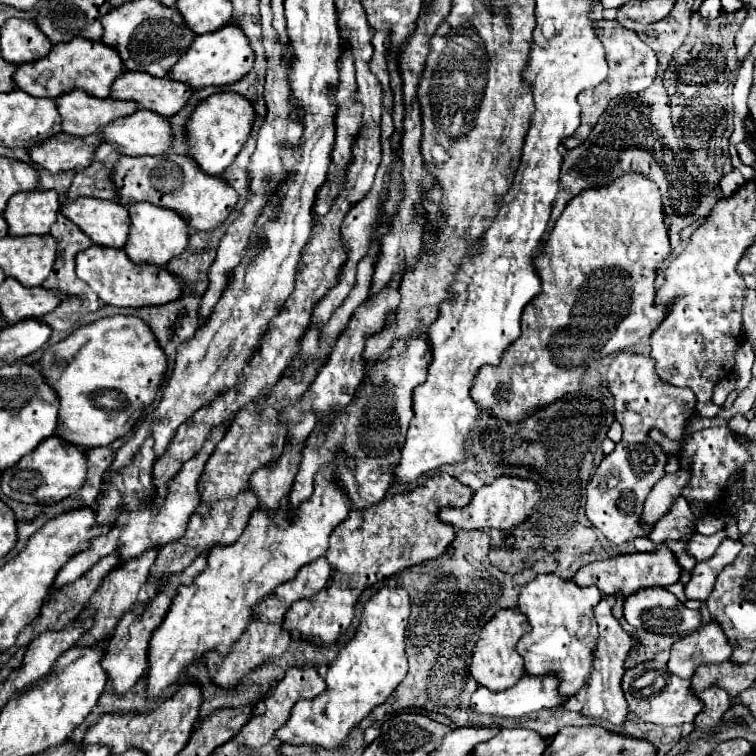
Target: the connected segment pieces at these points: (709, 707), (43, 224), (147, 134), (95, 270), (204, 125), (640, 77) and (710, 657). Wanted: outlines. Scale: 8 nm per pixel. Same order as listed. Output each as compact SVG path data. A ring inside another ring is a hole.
M711 685L711 689L703 689L703 693L699 693L699 697L705 703L705 709L695 717L693 725L703 725L703 729L707 729L707 725L719 725L723 713L731 707L727 693L723 693L723 689L715 689L715 685Z
M25 191L15 193L7 209L3 211L3 219L9 225L11 237L27 237L27 235L47 235L51 225L57 221L59 211L59 195L55 191Z
M139 109L119 121L101 129L101 141L115 145L121 155L143 157L143 155L163 155L171 147L173 135L165 117L159 113Z
M91 245L89 249L77 253L77 277L83 279L99 299L107 305L115 307L149 307L149 305L165 305L175 301L175 297L183 295L183 281L171 275L165 267L155 267L147 263L133 263L123 249L111 249L101 245Z
M215 93L211 97L203 99L195 107L195 111L191 113L191 117L185 125L185 137L187 137L187 145L189 145L187 155L191 155L191 159L195 159L195 163L199 165L199 169L203 169L203 173L219 177L233 163L233 159L239 155L241 147L245 145L245 141L251 133L253 119L255 119L255 111L253 111L251 103L245 101L237 93Z
M605 19L597 21L595 23L595 33L599 33L599 41L603 41L603 49L605 49L605 57L607 57L607 65L609 65L609 75L603 83L599 83L597 87L589 89L589 91L583 91L579 95L581 125L579 125L577 133L573 133L571 137L567 137L563 141L563 145L567 149L577 147L579 143L583 143L587 139L587 135L595 127L601 113L607 110L613 97L623 95L623 93L639 93L639 91L647 89L653 83L655 75L657 75L657 57L655 57L653 49L649 45L645 45L633 31L621 27L619 21L605 21Z
M711 619L707 625L701 625L699 631L687 633L673 643L667 667L673 675L691 679L701 663L721 663L731 657L731 651L733 647L727 645L723 629Z

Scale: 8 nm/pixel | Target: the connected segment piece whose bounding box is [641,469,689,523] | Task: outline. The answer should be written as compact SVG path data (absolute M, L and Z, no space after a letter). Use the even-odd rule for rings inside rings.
M679 469L677 473L667 473L661 481L657 481L645 501L641 519L645 523L655 523L665 513L669 513L673 501L681 495L681 489L683 489L683 485L687 485L687 481L689 481L689 469Z

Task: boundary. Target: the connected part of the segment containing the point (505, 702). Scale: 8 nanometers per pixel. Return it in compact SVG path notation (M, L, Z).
M547 673L547 677L523 675L517 681L517 685L513 685L511 689L505 689L501 693L491 693L489 689L479 687L471 697L471 707L477 713L491 713L491 715L499 715L499 717L523 717L523 715L531 715L541 709L553 709L559 705L563 705L563 697L559 697L559 677L555 677L555 673Z

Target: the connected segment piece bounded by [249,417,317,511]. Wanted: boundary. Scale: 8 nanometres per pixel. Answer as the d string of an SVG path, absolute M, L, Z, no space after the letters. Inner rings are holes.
M305 417L303 421L299 421L299 425L291 425L289 437L287 437L287 443L285 443L285 449L283 449L279 461L275 461L275 465L267 465L265 469L255 471L251 475L249 485L255 491L255 495L259 497L259 507L275 511L279 507L279 503L283 501L283 497L291 491L293 479L295 479L299 463L301 463L303 441L313 431L315 425L317 425L315 417Z

